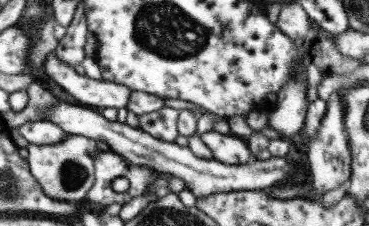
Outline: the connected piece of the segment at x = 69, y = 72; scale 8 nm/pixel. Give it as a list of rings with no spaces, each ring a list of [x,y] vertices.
[[[52,52],[45,60],[45,72],[79,103],[99,108],[126,108],[132,90],[122,84],[79,75],[73,66],[61,62]]]

